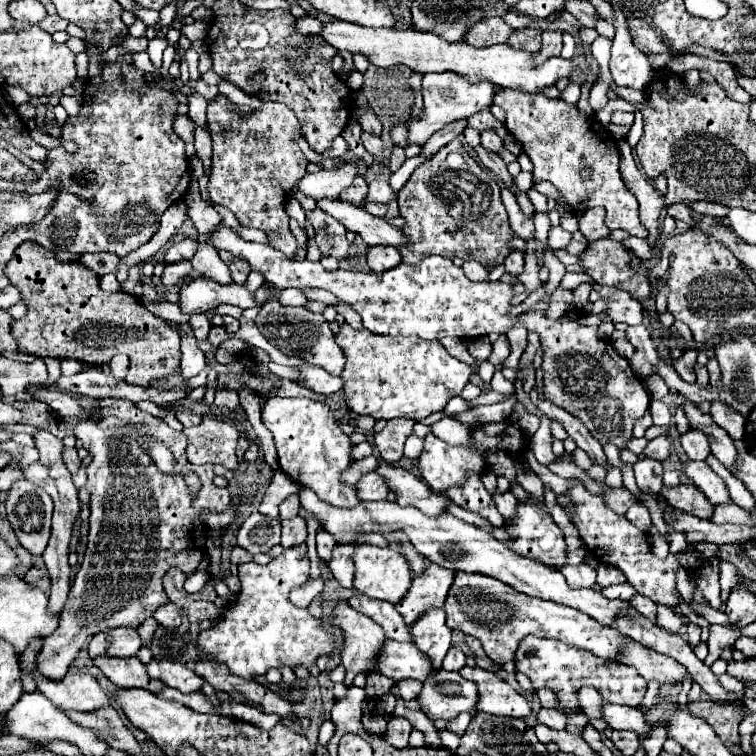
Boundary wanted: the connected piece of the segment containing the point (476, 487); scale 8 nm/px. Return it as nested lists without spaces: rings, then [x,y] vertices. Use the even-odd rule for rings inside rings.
[[[468,473],[468,479],[460,487],[448,487],[448,491],[444,491],[444,495],[452,503],[456,503],[458,507],[472,511],[472,513],[478,513],[492,527],[502,527],[504,519],[496,511],[496,505],[492,503],[492,495],[484,489],[478,473]]]

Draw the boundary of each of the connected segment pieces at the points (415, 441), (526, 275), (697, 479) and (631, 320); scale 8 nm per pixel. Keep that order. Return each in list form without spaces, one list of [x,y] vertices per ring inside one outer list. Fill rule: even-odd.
[[[410,435],[408,439],[406,439],[406,445],[404,445],[404,457],[408,457],[408,459],[418,459],[420,457],[420,453],[422,453],[422,439],[418,439],[416,435]]]
[[[534,239],[532,241],[528,241],[528,253],[526,253],[526,267],[524,267],[524,271],[522,271],[522,275],[518,277],[518,281],[526,287],[526,291],[528,293],[532,293],[532,291],[536,291],[542,283],[540,283],[540,279],[538,279],[538,267],[536,267],[536,257],[534,257]]]
[[[684,461],[682,471],[714,505],[728,503],[730,495],[724,481],[706,465],[706,461]]]
[[[592,283],[592,289],[600,293],[600,299],[606,299],[608,307],[606,313],[614,323],[628,323],[628,325],[638,325],[644,321],[642,307],[636,299],[632,299],[626,291],[616,289],[616,287],[604,287],[598,283]]]

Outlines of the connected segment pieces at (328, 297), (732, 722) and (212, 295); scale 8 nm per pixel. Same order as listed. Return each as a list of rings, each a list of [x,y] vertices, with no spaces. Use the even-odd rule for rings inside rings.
[[[304,289],[304,295],[308,299],[314,299],[314,301],[322,301],[326,305],[336,305],[338,299],[330,293],[330,291],[324,291],[324,289]]]
[[[690,703],[688,709],[696,715],[702,717],[722,741],[732,741],[738,743],[738,725],[742,721],[740,711],[736,711],[736,707],[732,705],[720,705],[720,703]]]
[[[190,279],[182,285],[180,289],[180,311],[182,313],[206,313],[210,309],[214,309],[216,305],[222,303],[230,303],[230,305],[238,305],[240,309],[250,309],[256,307],[256,299],[254,293],[250,293],[246,287],[242,285],[220,285],[212,279]]]

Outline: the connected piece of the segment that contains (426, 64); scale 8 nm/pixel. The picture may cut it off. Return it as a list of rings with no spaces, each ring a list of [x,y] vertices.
[[[328,21],[324,23],[320,37],[336,47],[338,51],[350,51],[364,55],[372,65],[376,67],[394,67],[394,65],[406,65],[416,73],[444,73],[452,71],[460,77],[466,77],[470,83],[490,81],[500,87],[538,93],[544,87],[550,87],[556,83],[556,79],[566,77],[570,79],[574,75],[574,67],[570,59],[552,57],[540,67],[532,67],[532,53],[516,51],[508,45],[492,45],[492,47],[472,47],[466,43],[448,43],[440,39],[434,33],[424,33],[416,29],[368,29],[360,25],[352,25],[346,21]]]

